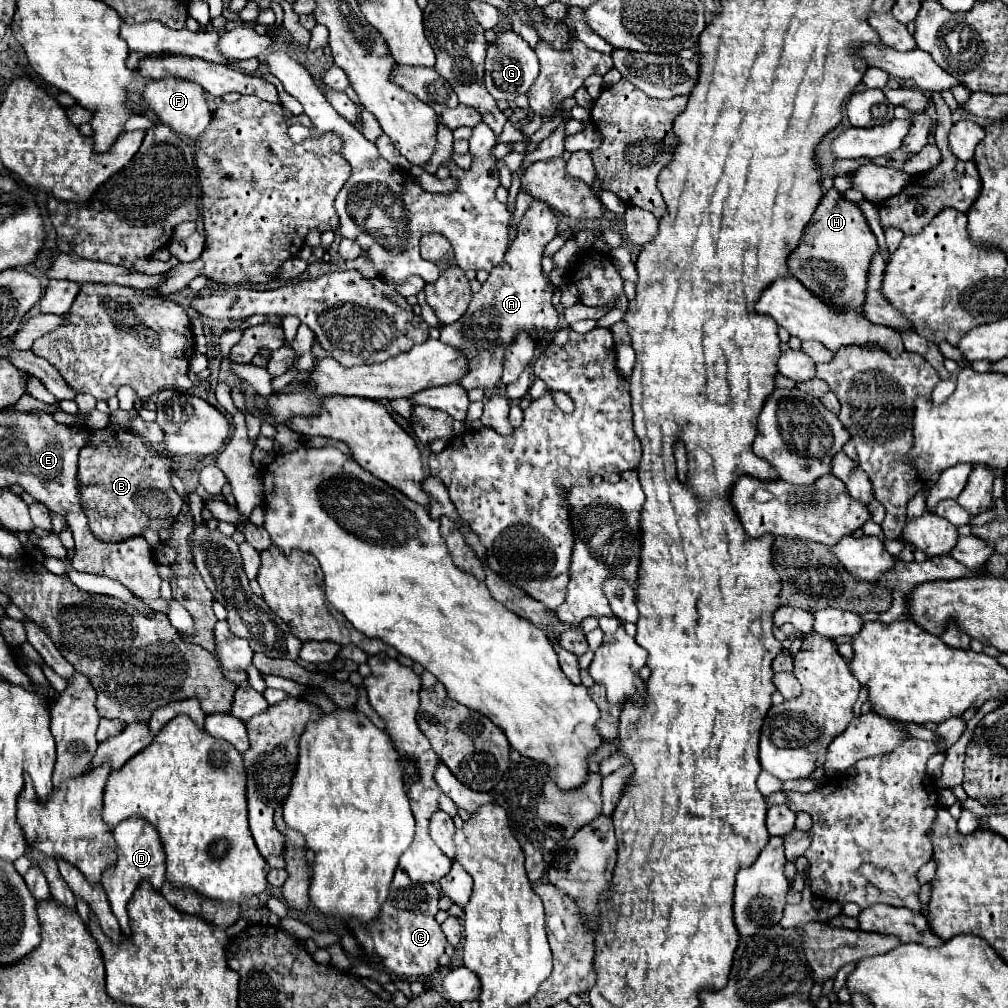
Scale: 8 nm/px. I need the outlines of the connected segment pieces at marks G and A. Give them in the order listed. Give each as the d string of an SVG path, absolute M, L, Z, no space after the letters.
M499 30L495 42L491 42L487 48L487 60L485 60L487 92L495 100L515 100L519 94L525 94L529 90L537 74L539 74L539 60L533 48L513 30Z
M533 200L525 216L517 224L517 236L511 242L501 266L489 272L481 292L473 294L469 310L463 318L441 328L441 342L461 350L469 358L469 374L461 380L465 390L493 390L503 368L503 354L519 330L557 330L559 314L551 302L553 284L541 270L543 248L557 236L557 216L547 202Z

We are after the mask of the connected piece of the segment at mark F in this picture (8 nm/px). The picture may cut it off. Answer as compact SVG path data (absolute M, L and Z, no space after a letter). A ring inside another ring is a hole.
M161 78L161 80L149 80L145 84L145 92L143 92L143 100L147 104L149 110L153 110L153 114L167 124L171 130L185 134L189 138L197 138L201 136L209 122L211 122L211 112L209 106L205 102L205 90L189 80L183 78Z

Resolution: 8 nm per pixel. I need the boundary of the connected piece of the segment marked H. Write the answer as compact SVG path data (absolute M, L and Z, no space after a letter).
M831 188L821 198L813 220L805 228L801 244L789 256L787 266L789 272L823 302L835 308L853 308L863 312L867 270L875 252L877 240L859 204L845 200L837 188Z

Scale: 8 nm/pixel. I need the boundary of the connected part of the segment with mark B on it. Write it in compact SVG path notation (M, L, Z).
M109 422L107 428L117 434L99 446L81 448L77 464L79 498L89 518L91 534L103 542L121 542L141 534L145 528L169 528L183 506L183 498L171 484L171 474L177 468L175 462L121 424Z

